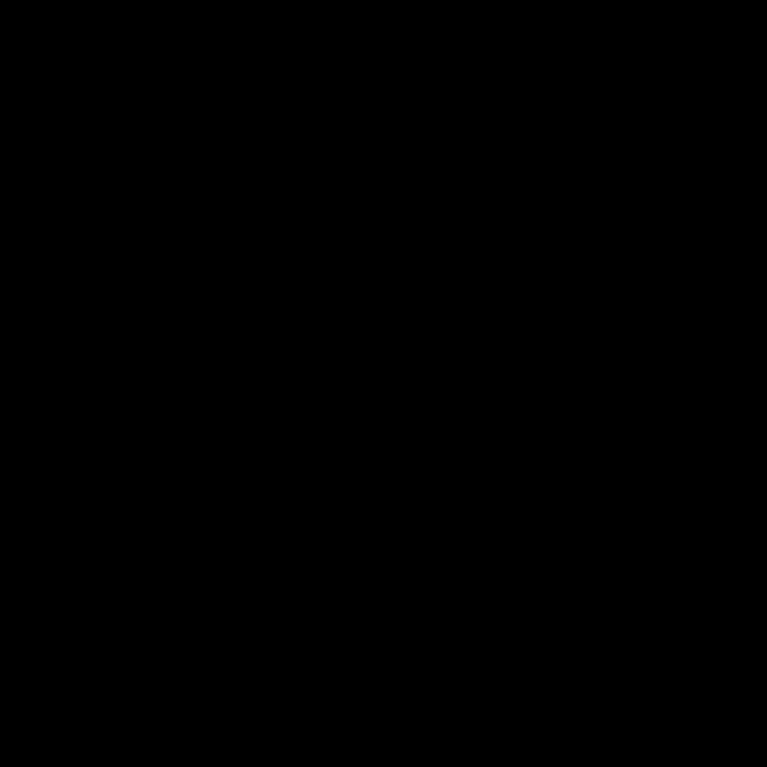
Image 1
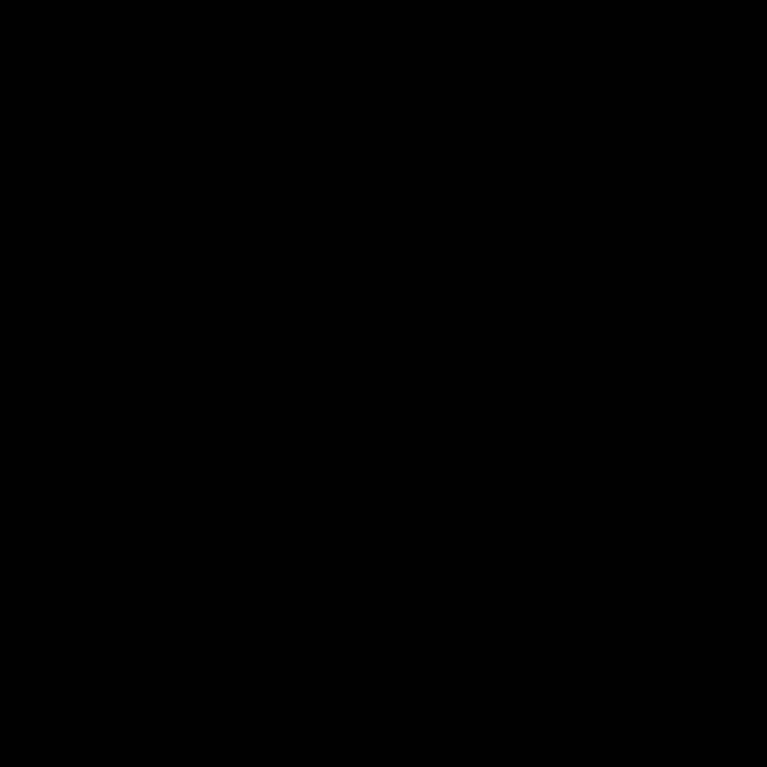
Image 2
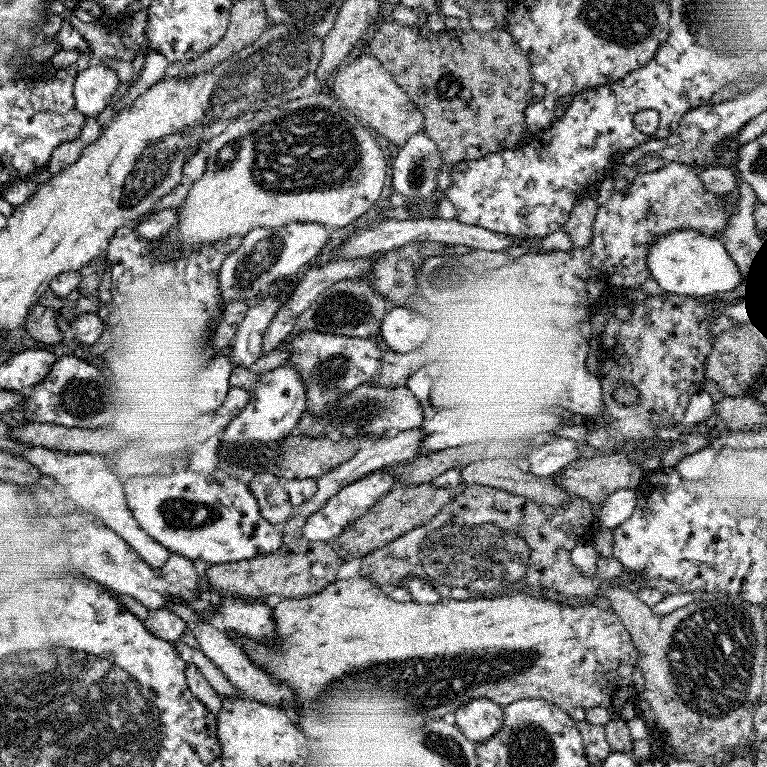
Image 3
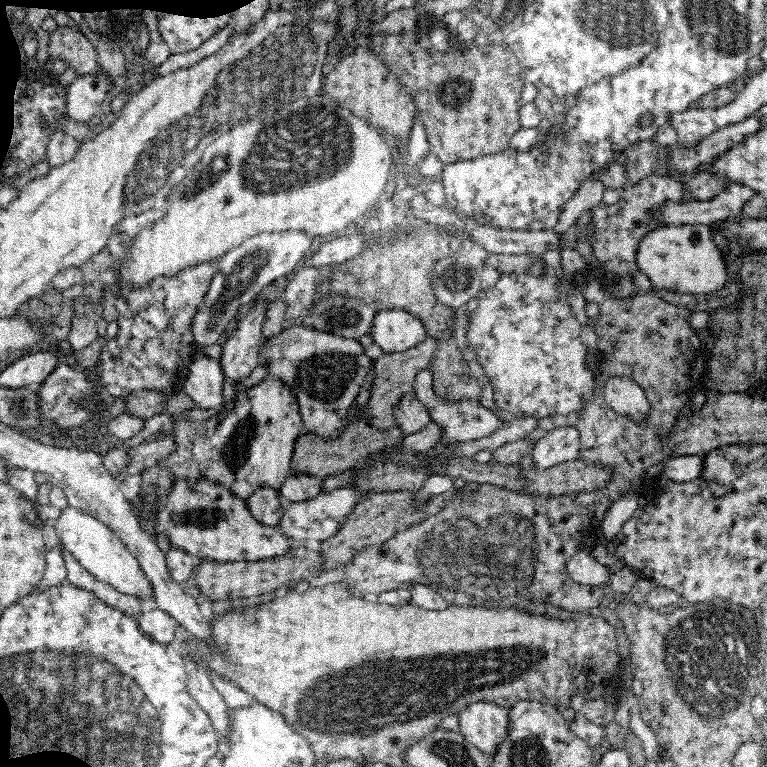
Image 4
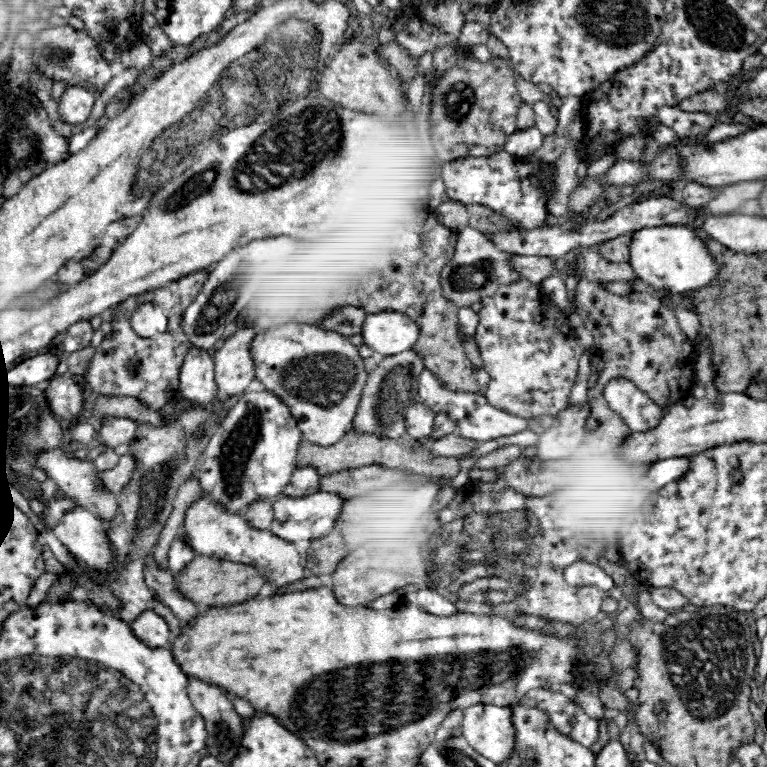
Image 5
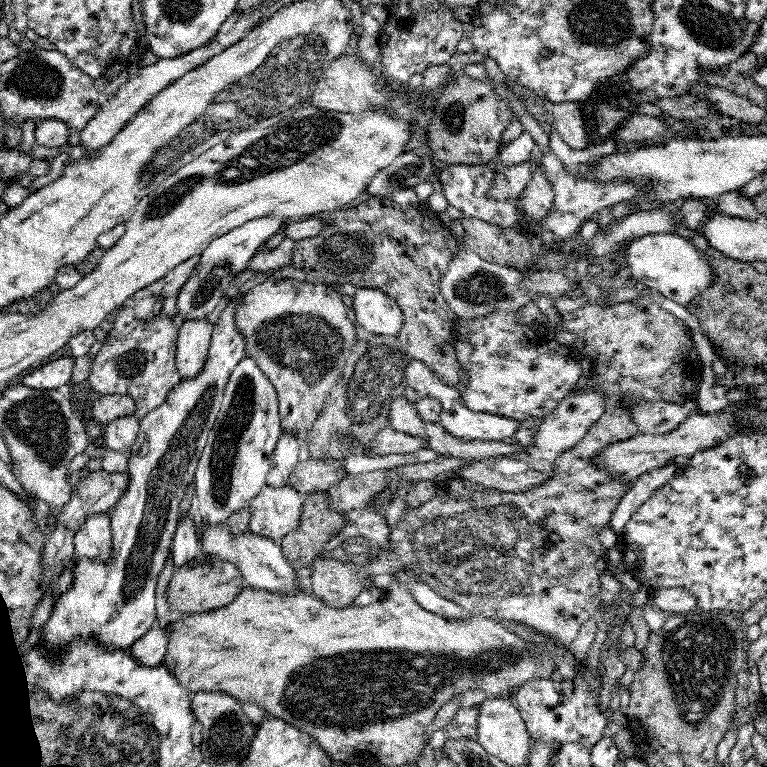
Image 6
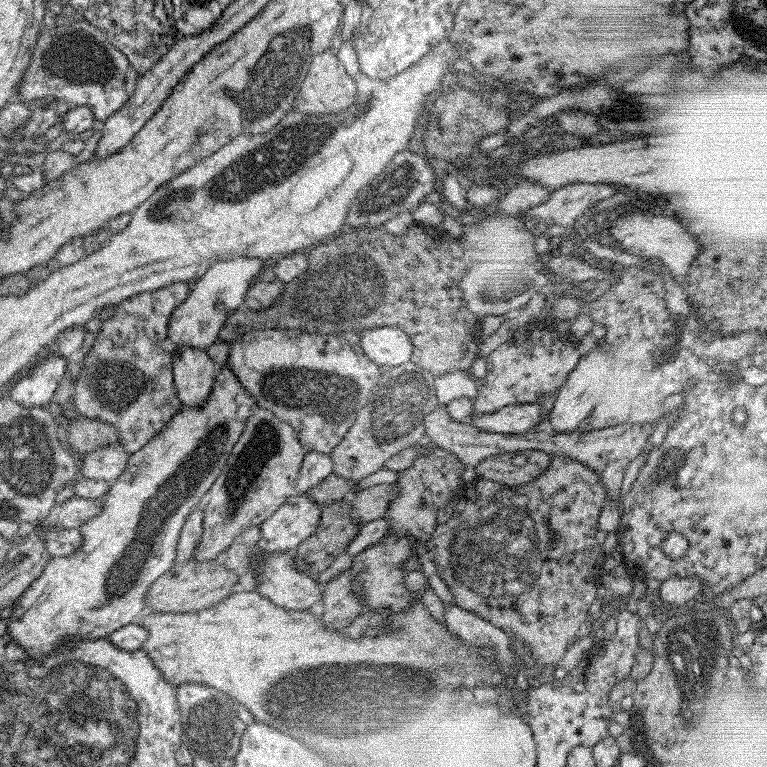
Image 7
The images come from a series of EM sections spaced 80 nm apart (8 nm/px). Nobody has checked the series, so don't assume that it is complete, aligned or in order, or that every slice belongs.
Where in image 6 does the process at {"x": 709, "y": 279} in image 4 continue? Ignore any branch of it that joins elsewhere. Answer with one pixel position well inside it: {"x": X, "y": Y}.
{"x": 668, "y": 263}

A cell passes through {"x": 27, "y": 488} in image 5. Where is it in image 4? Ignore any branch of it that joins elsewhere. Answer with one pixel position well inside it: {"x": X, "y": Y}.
{"x": 19, "y": 409}

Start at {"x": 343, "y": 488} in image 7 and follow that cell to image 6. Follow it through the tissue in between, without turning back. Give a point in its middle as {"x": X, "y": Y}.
{"x": 311, "y": 476}

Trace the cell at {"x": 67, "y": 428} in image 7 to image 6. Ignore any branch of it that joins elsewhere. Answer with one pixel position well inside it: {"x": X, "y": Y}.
{"x": 106, "y": 409}

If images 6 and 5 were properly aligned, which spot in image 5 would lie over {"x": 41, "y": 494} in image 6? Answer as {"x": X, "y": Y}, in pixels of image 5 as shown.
{"x": 16, "y": 490}

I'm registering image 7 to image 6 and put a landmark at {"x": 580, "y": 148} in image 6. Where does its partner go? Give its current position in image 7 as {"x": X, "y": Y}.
{"x": 591, "y": 143}

